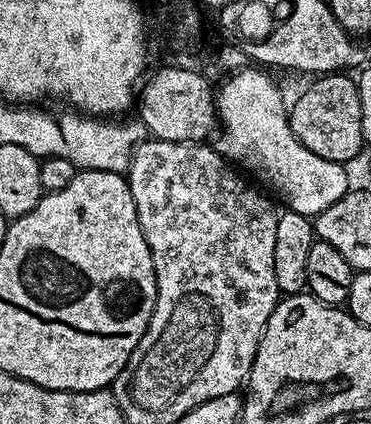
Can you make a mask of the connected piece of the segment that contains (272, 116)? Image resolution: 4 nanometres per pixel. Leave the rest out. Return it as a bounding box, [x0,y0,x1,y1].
[213,66,351,218]

